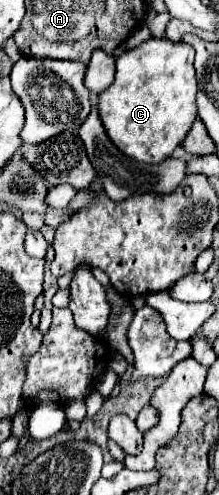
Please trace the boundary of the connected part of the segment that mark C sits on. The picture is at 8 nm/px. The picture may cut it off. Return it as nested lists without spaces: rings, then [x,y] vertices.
[[[149,38],[117,58],[115,82],[99,94],[99,114],[113,144],[127,156],[159,164],[183,142],[197,118],[195,50],[185,42]]]

